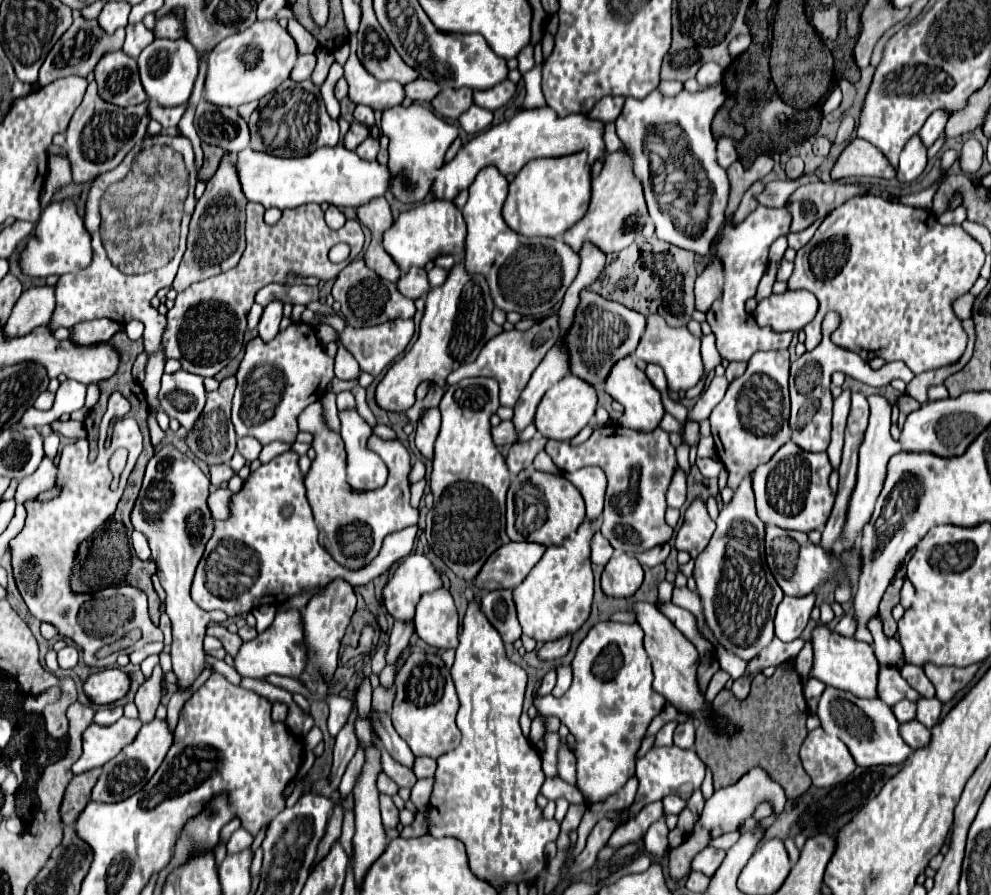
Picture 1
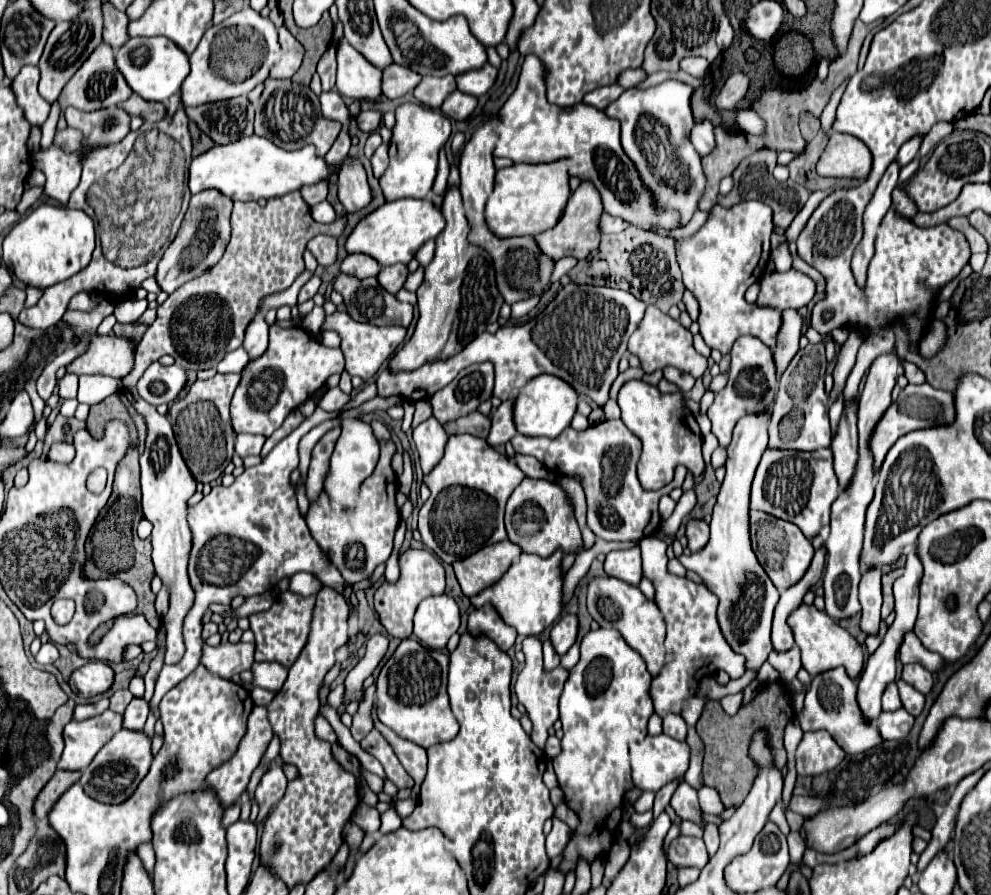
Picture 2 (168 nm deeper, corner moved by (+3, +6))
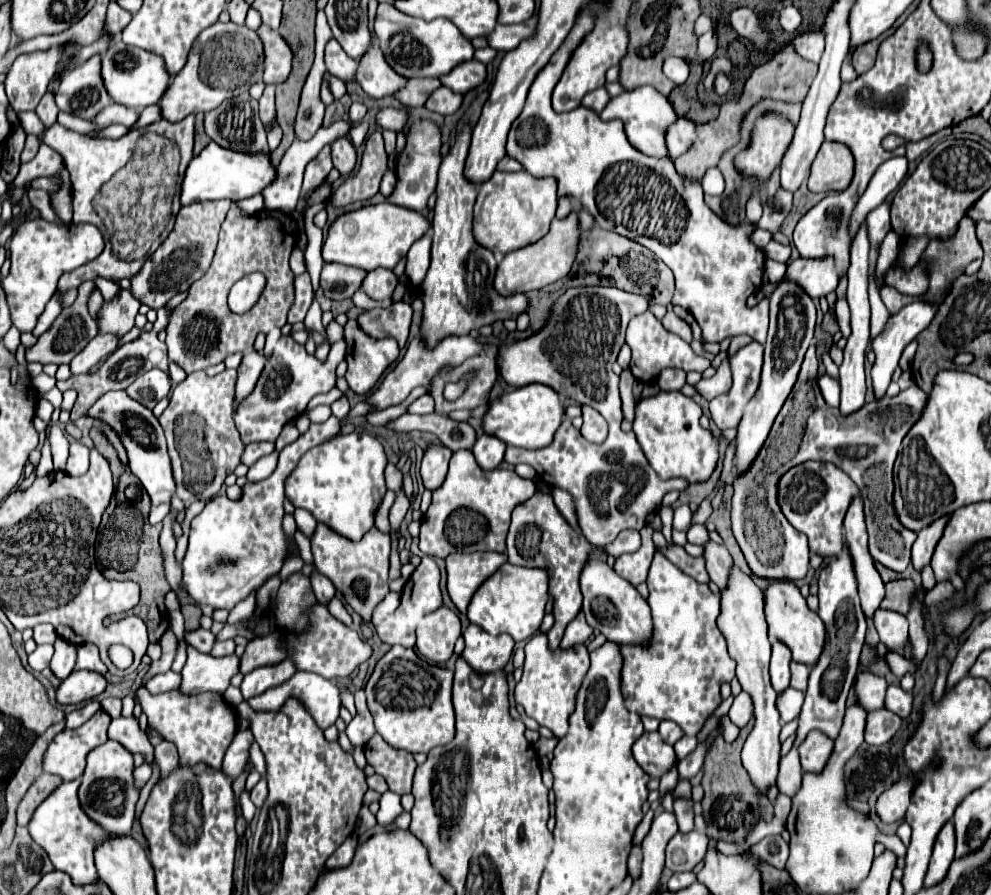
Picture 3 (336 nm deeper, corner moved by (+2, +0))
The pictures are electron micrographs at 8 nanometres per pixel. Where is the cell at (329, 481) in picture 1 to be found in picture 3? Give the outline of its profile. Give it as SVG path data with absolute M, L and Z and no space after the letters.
M318 526L312 536L314 566L320 574L328 576L344 600L352 606L356 614L368 624L374 608L386 598L388 588L388 556L390 556L390 536L382 534L378 528L370 530L360 542L350 542L340 534L334 534L328 526Z

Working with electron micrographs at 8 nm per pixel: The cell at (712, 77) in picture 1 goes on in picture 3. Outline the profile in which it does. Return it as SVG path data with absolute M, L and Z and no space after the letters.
M670 56L670 58L666 58L664 64L662 64L662 72L664 72L664 76L670 78L674 84L684 84L686 78L688 78L688 74L690 74L690 68L688 68L686 60Z

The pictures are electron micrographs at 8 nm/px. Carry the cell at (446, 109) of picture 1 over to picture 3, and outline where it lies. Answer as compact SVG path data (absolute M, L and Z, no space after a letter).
M410 78L398 92L394 92L394 98L404 106L420 108L430 96L430 90L436 90L438 86L438 78Z

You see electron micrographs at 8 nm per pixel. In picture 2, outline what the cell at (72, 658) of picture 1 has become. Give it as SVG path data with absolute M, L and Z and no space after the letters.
M53 642L43 644L41 650L39 650L39 654L35 656L35 660L37 660L39 664L53 664L57 658L59 658L59 650L57 650L57 646L55 646Z

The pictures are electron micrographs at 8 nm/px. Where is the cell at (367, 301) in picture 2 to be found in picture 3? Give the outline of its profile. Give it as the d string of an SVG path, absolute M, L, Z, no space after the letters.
M396 302L390 308L374 308L358 318L360 328L372 338L394 338L404 348L408 328L412 320L412 308L408 302Z

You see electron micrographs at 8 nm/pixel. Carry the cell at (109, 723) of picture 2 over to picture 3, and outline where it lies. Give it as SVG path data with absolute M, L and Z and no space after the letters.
M98 710L88 722L74 730L60 732L48 746L42 768L48 774L56 774L62 780L76 780L86 766L86 754L108 740L106 730L110 716Z

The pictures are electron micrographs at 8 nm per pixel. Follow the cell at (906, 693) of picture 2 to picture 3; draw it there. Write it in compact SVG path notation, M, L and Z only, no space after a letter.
M888 686L884 708L900 718L906 718L912 712L912 692L904 692L900 686Z

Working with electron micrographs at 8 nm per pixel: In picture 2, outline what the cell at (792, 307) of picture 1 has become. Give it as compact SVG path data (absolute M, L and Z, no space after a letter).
M773 272L771 276L761 280L761 292L757 298L757 306L775 308L779 312L783 310L801 310L805 308L815 296L815 282L797 272Z

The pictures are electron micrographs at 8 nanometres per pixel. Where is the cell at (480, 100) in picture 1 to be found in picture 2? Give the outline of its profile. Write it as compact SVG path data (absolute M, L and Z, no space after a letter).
M485 64L477 72L465 72L465 76L457 76L457 88L471 96L483 96L497 80L497 68Z

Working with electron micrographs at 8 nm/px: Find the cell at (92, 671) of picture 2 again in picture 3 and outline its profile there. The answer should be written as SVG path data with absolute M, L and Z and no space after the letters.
M74 670L66 680L56 688L58 704L80 704L92 700L106 690L106 678L90 670Z

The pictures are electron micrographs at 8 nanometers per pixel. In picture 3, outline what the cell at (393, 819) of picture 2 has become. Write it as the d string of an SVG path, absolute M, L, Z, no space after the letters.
M384 792L382 798L380 798L380 810L378 810L378 814L376 814L378 824L380 824L380 826L390 824L400 812L402 812L400 796L394 794L394 792Z

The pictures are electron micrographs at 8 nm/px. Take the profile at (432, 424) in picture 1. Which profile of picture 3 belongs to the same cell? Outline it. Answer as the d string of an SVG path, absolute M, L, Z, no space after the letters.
M430 446L422 458L422 482L426 490L436 490L442 486L446 472L448 472L448 460L452 452L446 446Z

